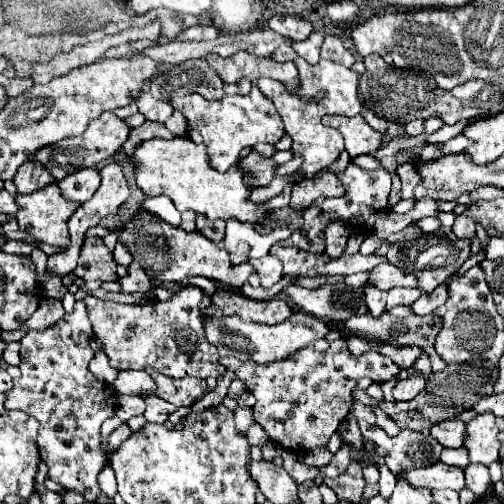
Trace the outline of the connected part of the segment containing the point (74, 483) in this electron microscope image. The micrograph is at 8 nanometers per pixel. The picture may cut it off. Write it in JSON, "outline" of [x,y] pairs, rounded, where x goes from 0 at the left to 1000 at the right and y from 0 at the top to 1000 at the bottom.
{"outline":[[[155,595],[143,623],[127,623],[111,643],[103,643],[91,655],[79,659],[52,659],[52,667],[40,675],[40,734],[44,746],[28,754],[28,766],[12,778],[12,810],[16,813],[48,813],[60,825],[67,825],[79,837],[79,861],[75,861],[75,893],[79,909],[95,921],[95,944],[123,960],[131,972],[155,972],[175,996],[190,996],[190,988],[202,980],[194,964],[194,940],[210,925],[214,909],[202,901],[202,865],[198,845],[210,829],[226,821],[226,774],[214,762],[202,762],[187,750],[187,742],[175,734],[179,714],[187,710],[187,694],[179,690],[183,675],[183,639],[175,631],[175,611],[167,595]]]}

